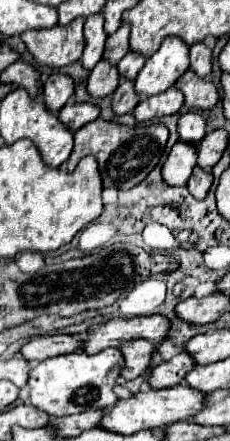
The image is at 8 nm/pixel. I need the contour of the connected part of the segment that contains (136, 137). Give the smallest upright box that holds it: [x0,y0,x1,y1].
[65,118,169,190]

